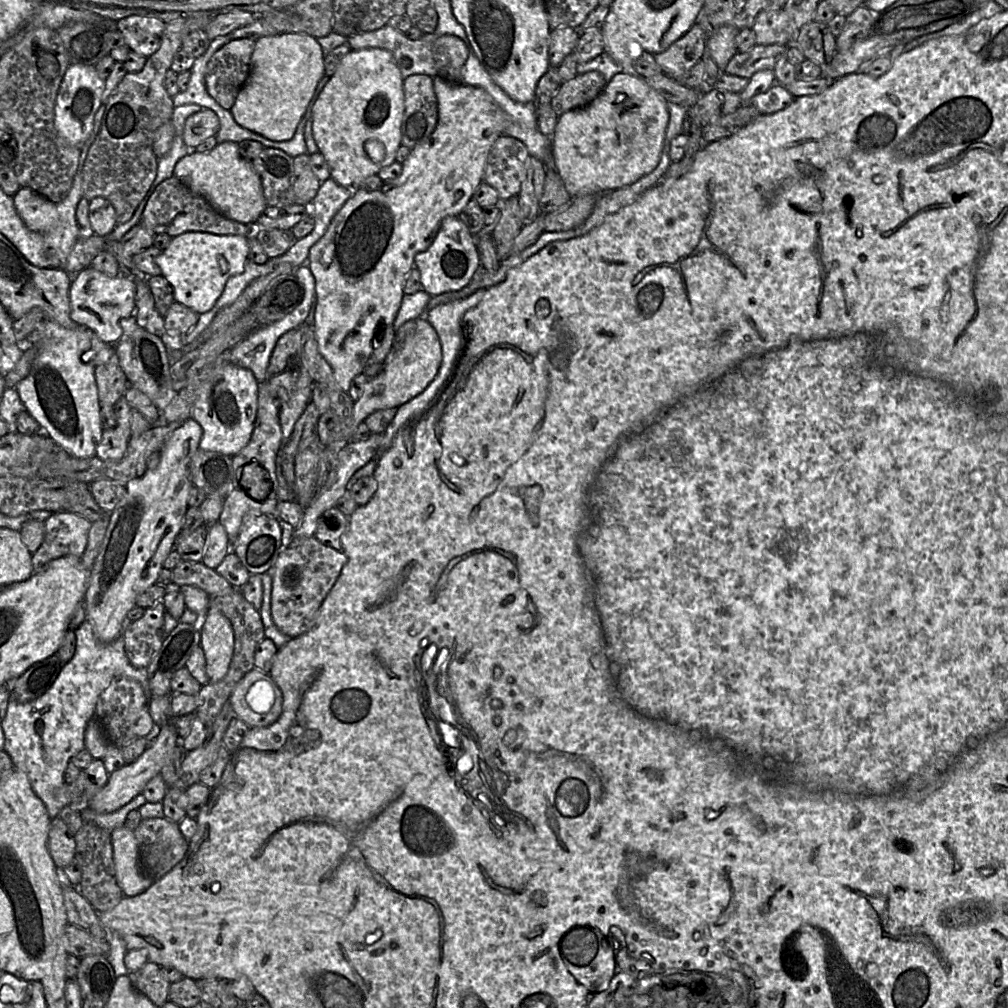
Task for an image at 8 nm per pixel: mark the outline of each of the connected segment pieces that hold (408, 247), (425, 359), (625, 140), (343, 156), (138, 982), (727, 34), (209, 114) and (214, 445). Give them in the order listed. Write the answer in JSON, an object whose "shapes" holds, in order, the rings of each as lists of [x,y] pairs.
{"shapes":[[[[439,75],[433,77],[433,87],[438,101],[438,122],[428,140],[411,149],[409,156],[402,163],[402,173],[399,177],[391,181],[384,181],[384,184],[377,190],[371,191],[364,188],[353,190],[352,196],[335,214],[324,235],[309,250],[307,265],[315,278],[316,296],[313,331],[320,353],[331,366],[337,384],[345,392],[349,390],[352,379],[357,374],[363,373],[367,361],[372,356],[375,346],[375,337],[381,327],[394,325],[397,312],[404,296],[404,282],[407,274],[414,267],[415,255],[425,251],[432,244],[441,222],[445,217],[458,216],[467,203],[473,198],[475,191],[483,182],[484,169],[490,149],[502,135],[502,112],[485,90],[462,82],[453,82]]],[[[425,315],[409,320],[396,330],[391,352],[383,362],[381,371],[369,378],[362,396],[354,401],[352,417],[342,430],[343,442],[348,443],[357,426],[376,410],[398,408],[410,400],[435,378],[442,361],[442,348],[437,332]]],[[[621,72],[588,105],[559,115],[552,135],[556,170],[573,196],[603,194],[638,181],[658,165],[669,122],[668,102],[640,77]]],[[[383,48],[349,51],[340,61],[335,73],[324,86],[312,107],[312,132],[319,152],[326,160],[331,177],[340,185],[359,188],[361,182],[376,175],[396,161],[401,144],[401,124],[404,114],[404,79],[393,54]]],[[[147,962],[142,968],[127,975],[132,986],[147,996],[155,1006],[161,1007],[169,1000],[170,984],[162,975],[160,966]]],[[[723,25],[707,35],[706,51],[721,71],[724,71],[729,60],[738,52],[735,44],[738,31],[732,25]]],[[[210,109],[190,115],[185,122],[183,141],[187,147],[195,148],[219,130],[219,118]]],[[[231,362],[215,368],[202,384],[192,410],[192,418],[203,430],[200,449],[233,457],[249,442],[257,413],[258,384],[251,370]]]]}

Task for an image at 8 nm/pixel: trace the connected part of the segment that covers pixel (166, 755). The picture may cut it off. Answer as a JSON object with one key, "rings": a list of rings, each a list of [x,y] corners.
{"rings":[[[173,719],[171,722],[161,726],[157,738],[149,744],[136,761],[124,765],[121,769],[109,775],[107,784],[90,800],[88,808],[99,814],[114,812],[129,803],[137,795],[142,794],[146,784],[154,776],[161,774],[162,768],[173,759],[179,742],[180,738]]]}

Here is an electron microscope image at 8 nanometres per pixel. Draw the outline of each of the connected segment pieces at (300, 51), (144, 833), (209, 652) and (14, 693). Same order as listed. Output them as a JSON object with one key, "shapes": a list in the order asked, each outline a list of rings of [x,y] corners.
{"shapes":[[[[285,33],[255,40],[249,76],[230,110],[235,121],[272,141],[290,140],[325,75],[324,57],[321,45],[309,34]]],[[[166,818],[142,819],[134,834],[139,847],[141,868],[154,882],[170,872],[183,859],[188,849],[189,841],[180,832],[178,823]]],[[[209,607],[200,633],[209,681],[218,682],[227,674],[234,651],[231,622],[220,610]]],[[[57,652],[35,663],[21,676],[6,682],[10,700],[29,703],[41,697],[53,685],[64,663]]]]}

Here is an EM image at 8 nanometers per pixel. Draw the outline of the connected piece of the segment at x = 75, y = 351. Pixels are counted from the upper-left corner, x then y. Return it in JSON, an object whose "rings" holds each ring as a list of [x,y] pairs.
{"rings":[[[44,318],[20,346],[34,347],[37,351],[29,373],[15,386],[25,410],[73,456],[96,456],[103,425],[95,367],[82,361],[82,355],[90,349],[89,331],[83,328],[68,329]]]}

